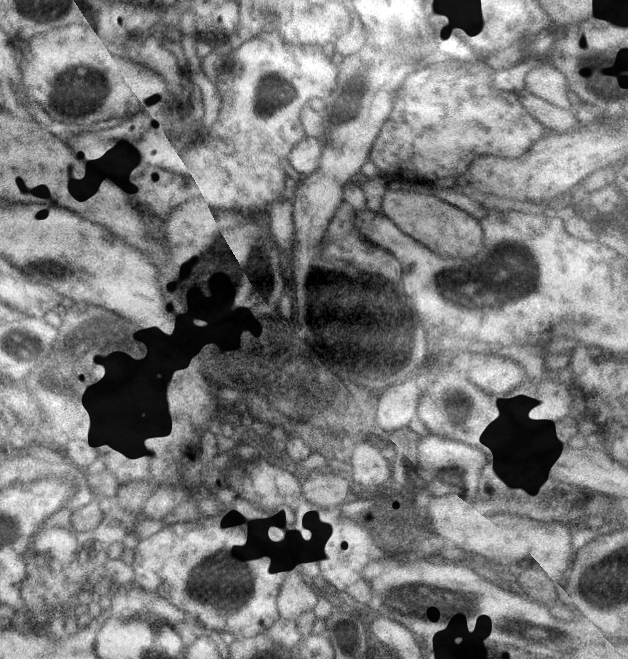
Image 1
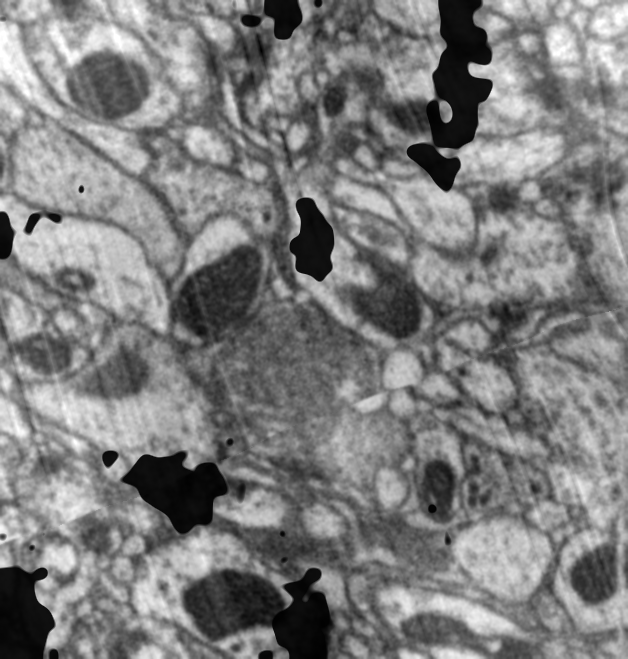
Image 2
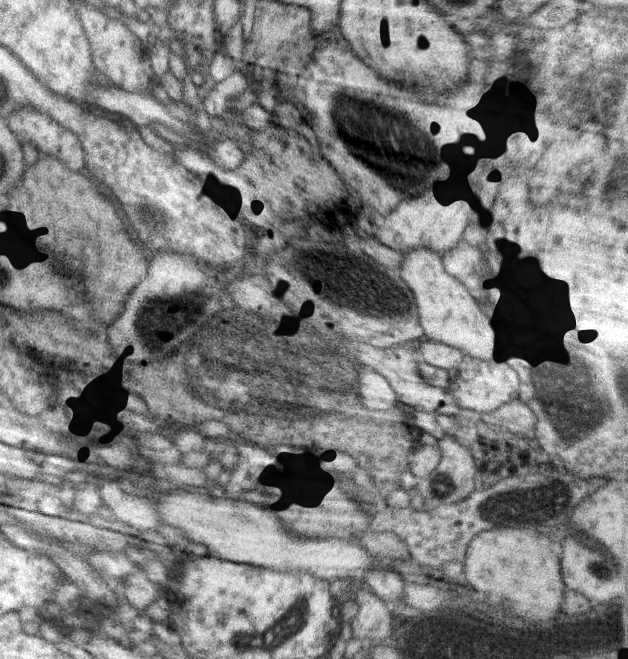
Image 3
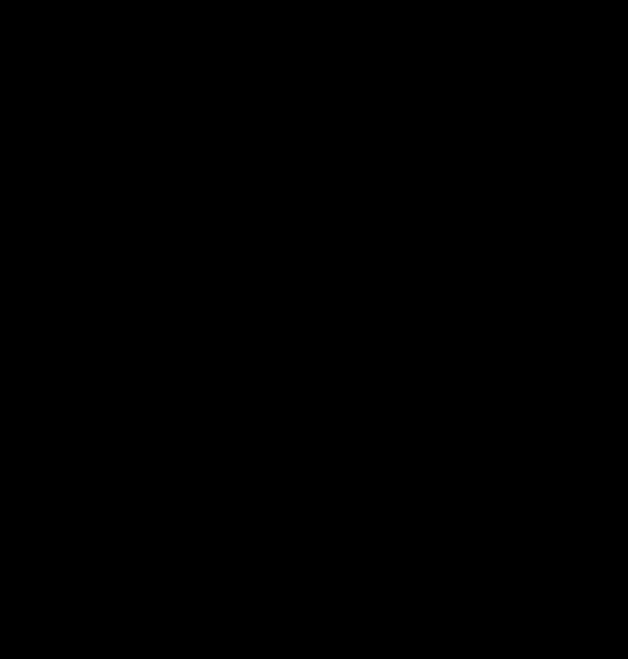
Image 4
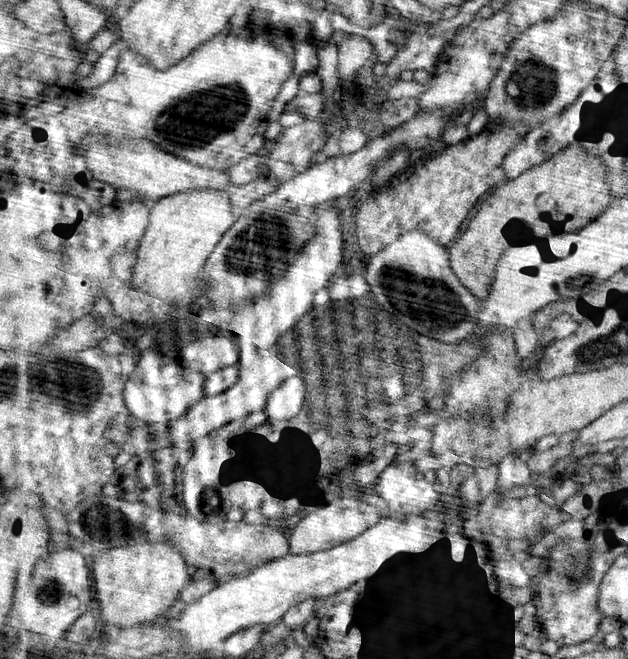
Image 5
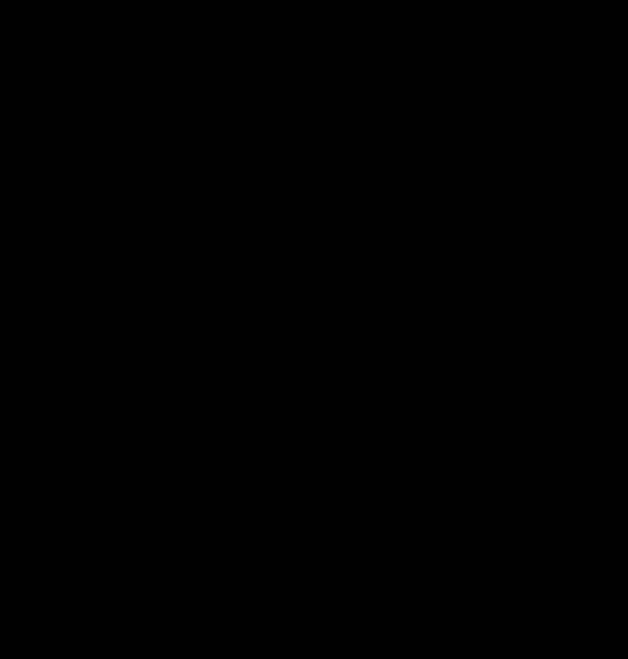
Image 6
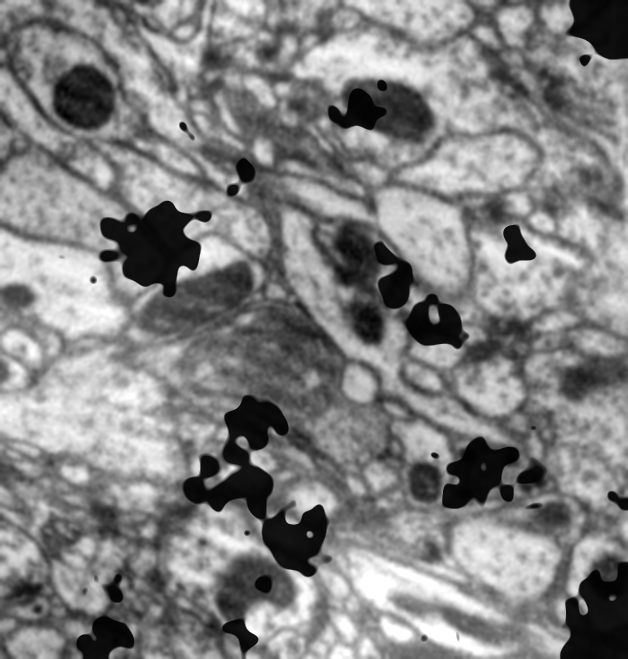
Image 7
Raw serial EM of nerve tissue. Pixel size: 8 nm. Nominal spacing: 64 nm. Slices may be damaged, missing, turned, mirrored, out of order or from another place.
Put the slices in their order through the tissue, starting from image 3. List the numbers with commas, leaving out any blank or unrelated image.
3, 5, 7, 2, 1

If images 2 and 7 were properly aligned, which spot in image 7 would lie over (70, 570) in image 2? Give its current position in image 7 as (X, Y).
(94, 552)

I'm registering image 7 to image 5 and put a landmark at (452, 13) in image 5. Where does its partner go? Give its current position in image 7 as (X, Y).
(153, 28)

